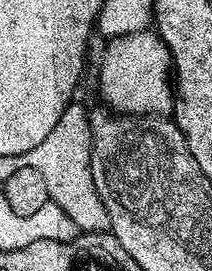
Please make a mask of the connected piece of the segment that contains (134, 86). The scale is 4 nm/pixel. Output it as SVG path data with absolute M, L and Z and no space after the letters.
M142 29L137 33L131 33L130 35L122 35L121 37L111 38L107 42L108 45L104 49L104 58L100 61L100 93L104 96L103 104L107 106L111 112L117 115L168 115L173 112L174 109L174 70L172 68L172 56L170 51L166 47L166 43L158 36L155 31L149 31L148 29Z

